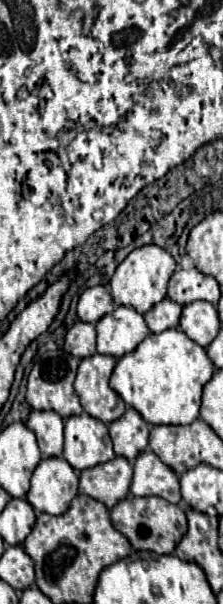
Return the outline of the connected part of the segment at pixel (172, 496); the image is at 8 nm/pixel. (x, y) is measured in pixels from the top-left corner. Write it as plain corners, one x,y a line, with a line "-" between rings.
151,450
141,452
135,460
130,493
133,496
159,496
171,504
181,502
177,474
171,468
167,468

